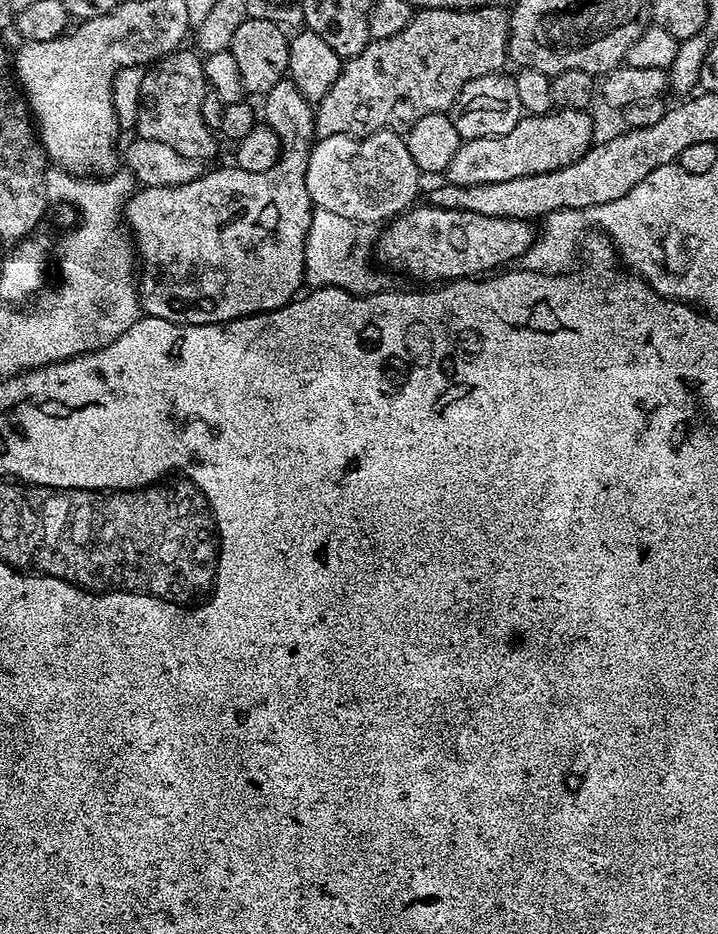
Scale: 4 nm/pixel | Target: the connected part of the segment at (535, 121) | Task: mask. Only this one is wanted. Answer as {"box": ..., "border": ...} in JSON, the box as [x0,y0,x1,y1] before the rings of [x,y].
{"box":[447,108,594,186],"border":[[[561,108],[547,116],[525,115],[510,134],[463,141],[454,158],[450,158],[447,183],[478,186],[479,183],[507,182],[526,175],[567,170],[575,160],[585,156],[594,143],[592,120],[588,115],[579,108]]]}

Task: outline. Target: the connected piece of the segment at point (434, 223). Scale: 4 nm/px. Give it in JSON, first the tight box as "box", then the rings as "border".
{"box":[374,206,534,282],"border":[[[413,206],[387,221],[388,229],[381,236],[379,233],[374,256],[392,272],[405,272],[416,280],[436,280],[432,282],[476,278],[511,265],[508,263],[515,256],[523,258],[532,249],[534,231],[528,220],[487,217],[462,209],[420,207]]]}

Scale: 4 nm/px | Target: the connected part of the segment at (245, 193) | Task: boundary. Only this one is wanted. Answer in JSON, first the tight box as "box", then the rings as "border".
{"box":[122,78,317,324],"border":[[[291,78],[279,80],[269,92],[263,93],[264,112],[262,108],[262,120],[269,128],[274,130],[274,134],[280,143],[280,159],[276,161],[275,166],[265,172],[241,172],[220,168],[217,172],[208,172],[201,180],[185,179],[182,184],[171,184],[154,188],[144,186],[133,191],[129,196],[127,204],[122,209],[123,219],[128,219],[128,228],[131,239],[134,241],[135,251],[138,253],[138,264],[144,267],[144,273],[138,276],[138,304],[147,315],[154,318],[169,320],[175,324],[224,324],[228,320],[236,320],[239,316],[254,316],[262,312],[273,312],[276,308],[281,308],[287,304],[301,291],[300,283],[305,283],[304,274],[304,251],[306,250],[306,238],[310,230],[310,222],[314,205],[310,194],[306,190],[306,170],[308,169],[308,159],[312,153],[312,145],[317,139],[316,135],[316,117],[314,115],[313,101],[307,100],[294,86]]]}

